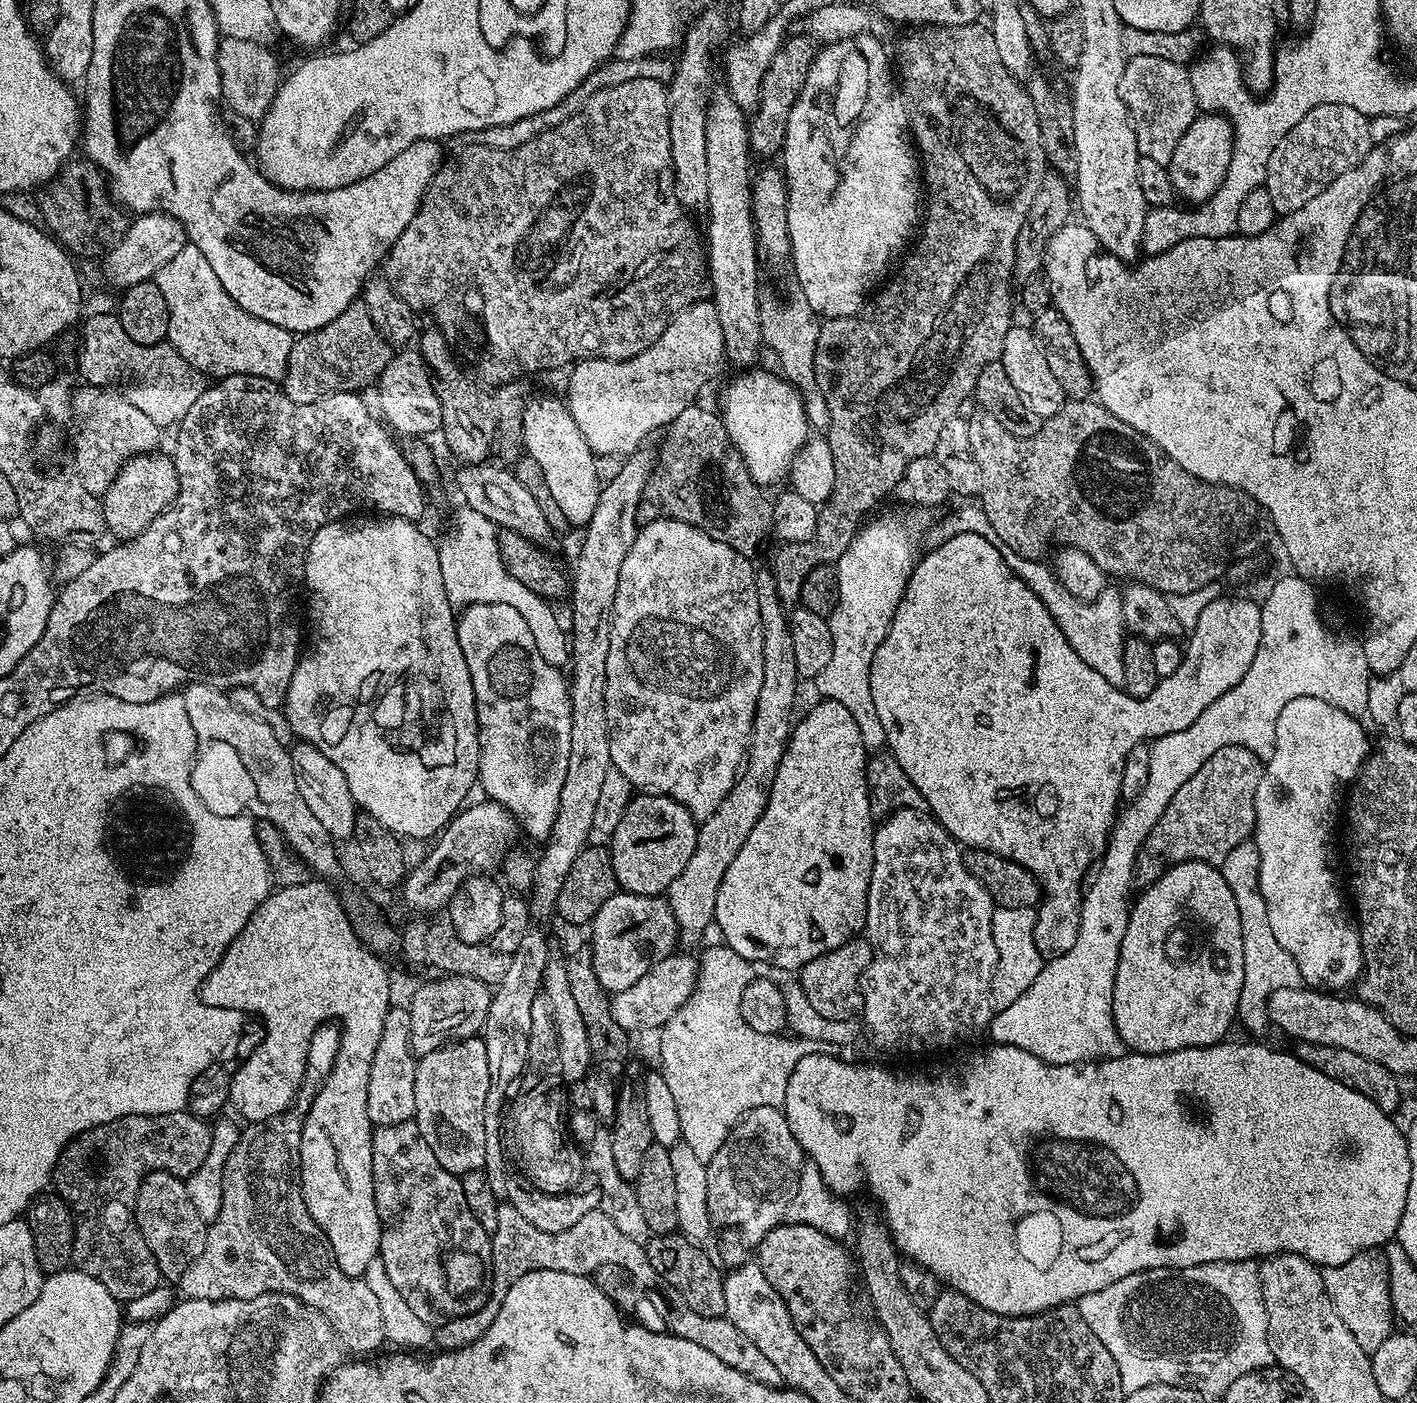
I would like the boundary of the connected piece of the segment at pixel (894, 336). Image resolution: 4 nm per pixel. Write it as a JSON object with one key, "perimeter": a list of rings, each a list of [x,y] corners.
{"perimeter":[[[977,22],[966,26],[942,26],[941,28],[928,26],[923,30],[913,31],[916,33],[906,37],[900,44],[898,76],[902,81],[902,95],[908,106],[910,136],[918,149],[919,159],[922,161],[922,184],[926,189],[926,219],[923,221],[922,231],[918,236],[920,245],[917,246],[916,252],[909,251],[899,265],[899,267],[901,266],[900,276],[894,277],[892,281],[889,279],[855,316],[834,316],[821,323],[818,342],[814,350],[814,378],[818,378],[818,390],[822,390],[822,398],[826,398],[826,410],[830,410],[826,439],[830,446],[830,453],[834,458],[833,492],[827,501],[819,505],[814,538],[806,541],[781,543],[780,549],[772,556],[770,574],[774,578],[778,598],[785,606],[800,604],[802,582],[806,582],[806,578],[812,570],[824,565],[835,565],[840,556],[846,554],[850,542],[865,523],[866,517],[869,515],[867,512],[883,496],[890,495],[895,490],[896,484],[898,488],[906,474],[906,466],[910,466],[910,462],[914,462],[914,458],[922,458],[935,453],[938,434],[942,430],[942,426],[946,426],[946,422],[959,413],[956,411],[967,400],[969,402],[975,390],[975,383],[978,382],[979,374],[986,366],[999,360],[1002,354],[1002,342],[1006,342],[1006,334],[1014,327],[1014,320],[1012,320],[1014,288],[1011,288],[1011,284],[1014,284],[1012,270],[1014,258],[1018,254],[1018,230],[1022,230],[1022,222],[1026,222],[1026,210],[1030,210],[1030,202],[1034,202],[1034,194],[1038,194],[1038,190],[1042,187],[1046,161],[1042,137],[1038,128],[1038,117],[1034,112],[1034,105],[1031,102],[1028,89],[1010,74],[1010,70],[1006,70],[1006,66],[1002,66],[1002,58],[998,58],[998,46],[994,46],[992,29],[985,25],[983,28],[982,24]]]}

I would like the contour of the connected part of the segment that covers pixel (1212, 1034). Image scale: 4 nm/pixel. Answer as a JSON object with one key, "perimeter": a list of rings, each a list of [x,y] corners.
{"perimeter":[[[1191,860],[1175,864],[1168,868],[1153,884],[1147,885],[1140,897],[1135,897],[1128,914],[1126,938],[1122,938],[1122,950],[1118,954],[1118,974],[1114,974],[1114,1026],[1122,1038],[1125,1049],[1140,1052],[1143,1056],[1177,1052],[1187,1048],[1208,1048],[1219,1044],[1232,1028],[1232,1019],[1237,1019],[1242,994],[1242,922],[1238,918],[1238,902],[1234,902],[1234,894],[1230,894],[1230,886],[1226,886],[1226,878],[1222,878],[1219,867],[1206,862]]]}

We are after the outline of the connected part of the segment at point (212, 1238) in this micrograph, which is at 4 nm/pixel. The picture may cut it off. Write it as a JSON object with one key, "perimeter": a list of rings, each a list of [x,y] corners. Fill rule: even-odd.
{"perimeter":[[[329,1022],[321,1024],[314,1030],[314,1034],[310,1038],[310,1046],[306,1054],[306,1066],[304,1067],[304,1081],[300,1084],[300,1089],[296,1091],[296,1098],[292,1101],[291,1108],[287,1112],[281,1112],[279,1116],[267,1122],[252,1122],[247,1125],[240,1133],[241,1141],[236,1152],[232,1153],[232,1160],[228,1164],[227,1180],[224,1189],[225,1199],[221,1202],[221,1210],[217,1214],[216,1219],[211,1221],[208,1229],[208,1237],[206,1238],[206,1246],[204,1253],[195,1260],[190,1267],[180,1275],[178,1287],[184,1291],[183,1295],[190,1300],[245,1300],[246,1298],[254,1298],[261,1296],[267,1292],[281,1292],[287,1296],[298,1298],[303,1304],[314,1306],[314,1310],[321,1312],[330,1322],[330,1326],[336,1331],[336,1338],[340,1341],[345,1349],[348,1348],[352,1354],[372,1354],[377,1350],[375,1348],[385,1347],[386,1341],[384,1331],[382,1330],[382,1309],[378,1307],[378,1297],[370,1290],[370,1286],[366,1286],[366,1282],[359,1276],[348,1276],[338,1266],[338,1262],[332,1253],[330,1242],[326,1238],[326,1234],[318,1226],[318,1222],[314,1222],[314,1218],[310,1214],[310,1210],[304,1201],[304,1191],[300,1189],[300,1135],[304,1132],[304,1117],[308,1114],[308,1108],[316,1102],[316,1095],[320,1093],[321,1086],[328,1079],[330,1070],[334,1066],[334,1062],[338,1058],[338,1046],[340,1045],[340,1030],[335,1023]]]}

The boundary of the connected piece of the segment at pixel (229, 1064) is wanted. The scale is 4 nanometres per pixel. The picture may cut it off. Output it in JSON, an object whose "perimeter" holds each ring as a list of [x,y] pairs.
{"perimeter":[[[220,1056],[218,1058],[209,1058],[207,1063],[204,1063],[200,1067],[200,1072],[195,1072],[192,1075],[191,1080],[188,1080],[188,1092],[184,1092],[184,1104],[180,1104],[180,1108],[168,1108],[168,1112],[120,1112],[120,1116],[112,1116],[112,1120],[96,1120],[95,1122],[86,1122],[83,1126],[79,1127],[78,1130],[74,1130],[72,1135],[67,1135],[63,1139],[63,1144],[59,1144],[55,1151],[56,1160],[51,1161],[51,1166],[57,1171],[60,1168],[60,1160],[64,1159],[64,1152],[68,1152],[68,1148],[72,1148],[72,1144],[76,1144],[76,1140],[84,1140],[84,1136],[92,1136],[92,1132],[100,1132],[100,1128],[108,1128],[108,1124],[120,1124],[120,1120],[160,1120],[160,1116],[192,1116],[192,1120],[196,1120],[196,1124],[204,1124],[204,1132],[208,1132],[208,1152],[204,1152],[204,1160],[200,1160],[200,1164],[196,1164],[196,1168],[192,1168],[192,1172],[172,1172],[172,1168],[148,1168],[148,1172],[144,1172],[144,1176],[140,1176],[140,1180],[136,1180],[136,1192],[132,1192],[132,1204],[128,1204],[128,1212],[132,1212],[132,1215],[136,1218],[140,1208],[140,1194],[143,1191],[144,1184],[147,1184],[147,1180],[151,1179],[154,1175],[165,1175],[170,1176],[173,1180],[176,1180],[182,1188],[184,1188],[185,1196],[192,1197],[190,1192],[190,1184],[194,1178],[198,1178],[198,1174],[202,1172],[204,1164],[210,1160],[210,1154],[212,1154],[212,1148],[214,1148],[214,1140],[216,1140],[216,1130],[222,1126],[222,1124],[228,1124],[234,1120],[234,1109],[232,1107],[232,1099],[230,1094],[224,1096],[223,1104],[220,1104],[216,1108],[215,1112],[210,1113],[198,1113],[192,1106],[192,1097],[194,1097],[193,1088],[196,1087],[197,1080],[200,1077],[204,1077],[205,1073],[211,1072],[212,1069],[223,1072],[224,1079],[230,1084],[235,1082],[240,1076],[242,1071],[242,1059],[237,1058],[231,1060],[226,1056]]]}

